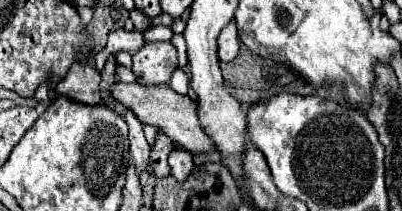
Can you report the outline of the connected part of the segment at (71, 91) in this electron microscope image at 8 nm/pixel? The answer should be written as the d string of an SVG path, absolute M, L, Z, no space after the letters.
M72 63L70 71L64 79L60 79L54 87L56 95L64 95L78 103L98 105L100 103L100 73L94 69L92 63Z

